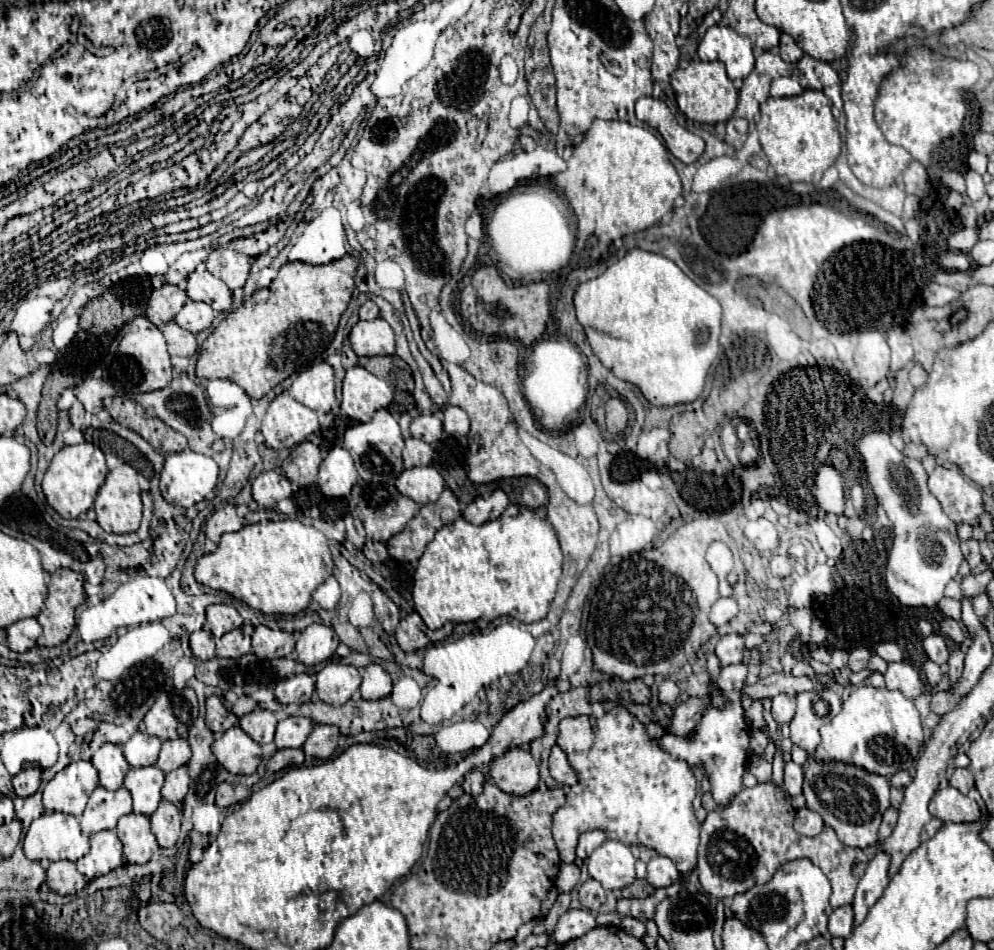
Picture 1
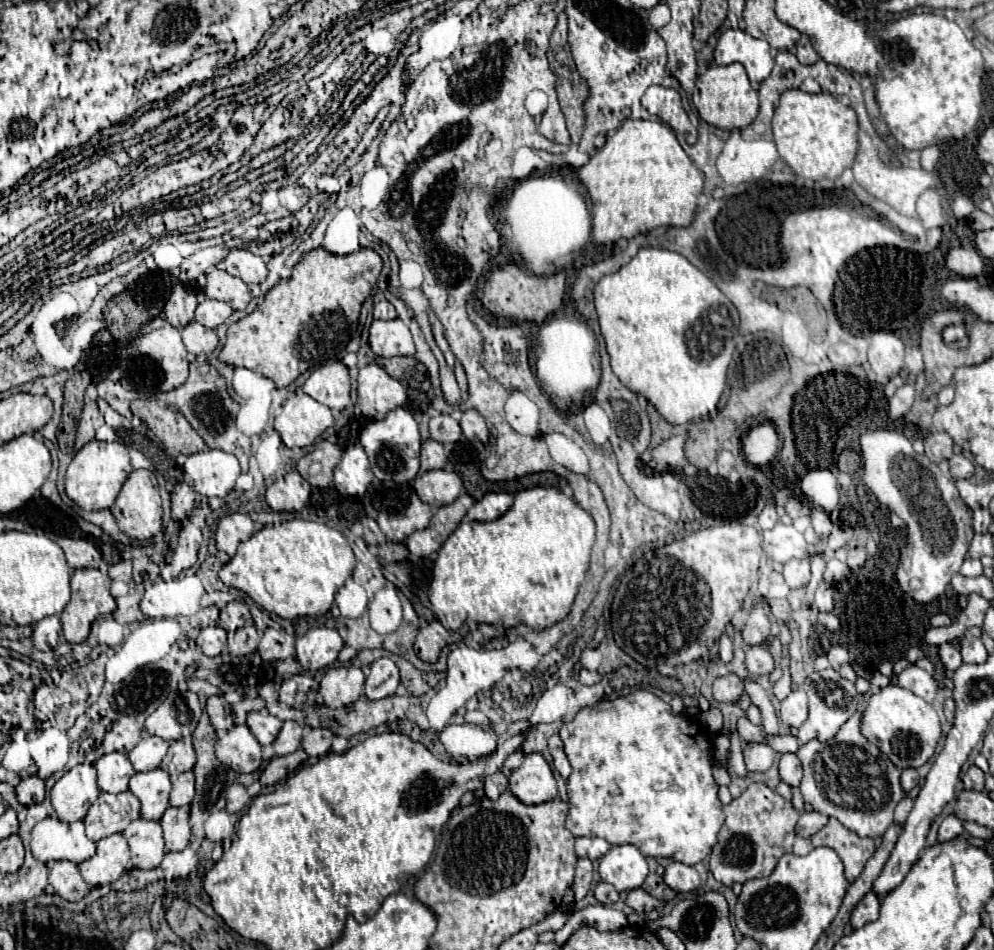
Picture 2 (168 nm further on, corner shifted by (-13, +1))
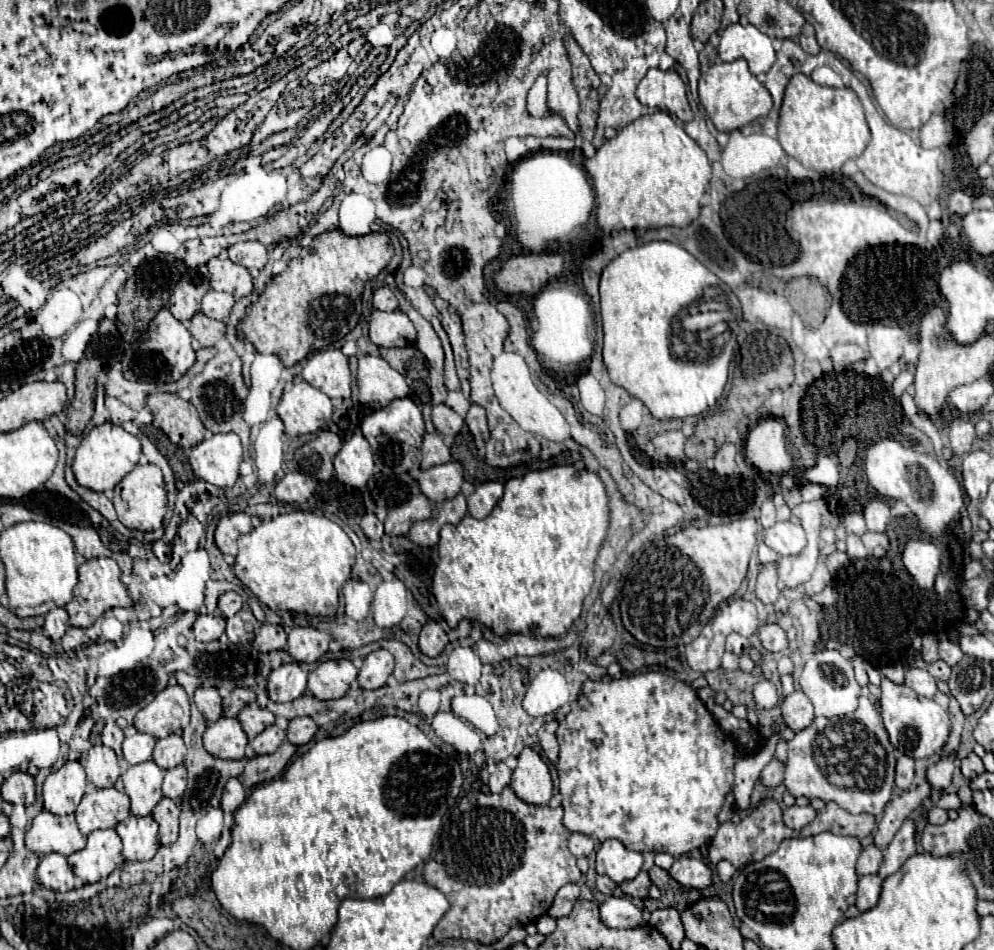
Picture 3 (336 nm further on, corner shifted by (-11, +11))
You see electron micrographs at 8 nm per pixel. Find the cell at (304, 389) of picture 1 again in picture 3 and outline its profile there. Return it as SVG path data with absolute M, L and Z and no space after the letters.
M338 349L314 353L314 357L308 359L302 369L302 379L326 393L330 399L350 397L352 377L348 369L348 357Z

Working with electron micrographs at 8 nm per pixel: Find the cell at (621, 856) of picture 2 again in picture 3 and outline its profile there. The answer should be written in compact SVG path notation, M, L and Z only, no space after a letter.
M608 839L596 853L596 873L608 875L616 885L634 879L642 869L642 853L628 849L618 839Z

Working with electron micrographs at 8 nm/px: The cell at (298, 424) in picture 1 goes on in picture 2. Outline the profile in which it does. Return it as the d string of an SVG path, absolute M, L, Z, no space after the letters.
M302 391L286 399L282 413L274 421L274 429L280 433L286 447L312 445L333 425L332 411Z

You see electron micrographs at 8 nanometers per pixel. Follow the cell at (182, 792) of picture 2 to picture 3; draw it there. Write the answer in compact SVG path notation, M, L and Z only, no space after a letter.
M184 765L168 769L164 775L164 785L162 785L164 797L170 797L170 799L182 797L186 791L186 783L188 783L188 773Z

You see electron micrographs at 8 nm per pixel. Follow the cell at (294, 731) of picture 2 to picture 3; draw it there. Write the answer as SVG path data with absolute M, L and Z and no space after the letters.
M270 725L256 739L252 739L250 745L258 755L264 755L264 753L274 753L284 739L286 739L286 731L280 729L278 725Z

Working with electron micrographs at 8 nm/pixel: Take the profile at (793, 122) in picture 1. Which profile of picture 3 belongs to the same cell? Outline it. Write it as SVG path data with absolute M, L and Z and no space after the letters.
M798 73L790 79L784 91L784 101L778 117L778 141L782 149L808 169L834 171L848 159L856 159L870 141L870 129L864 119L860 99L852 89L822 87L810 77Z

